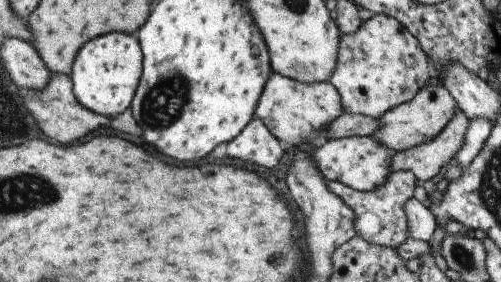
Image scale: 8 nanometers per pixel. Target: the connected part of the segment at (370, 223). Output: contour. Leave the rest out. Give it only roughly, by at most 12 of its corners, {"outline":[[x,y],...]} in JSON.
{"outline":[[391,172],[373,191],[325,180],[355,213],[365,241],[396,249],[409,237],[405,203],[418,179]]}

